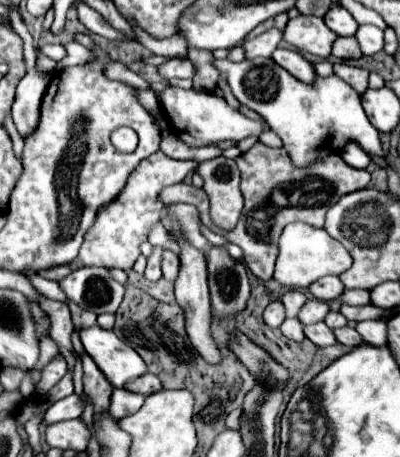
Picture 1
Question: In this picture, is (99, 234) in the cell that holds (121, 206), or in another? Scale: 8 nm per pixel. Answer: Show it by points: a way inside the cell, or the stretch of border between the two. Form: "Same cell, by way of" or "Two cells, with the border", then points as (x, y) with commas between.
Same cell, by way of (117, 225)

